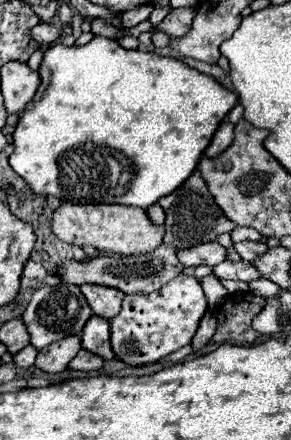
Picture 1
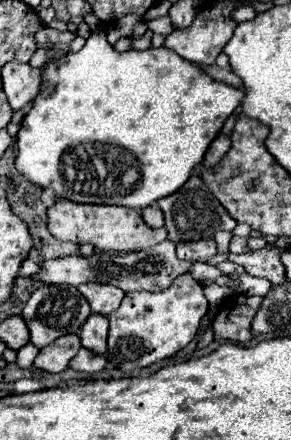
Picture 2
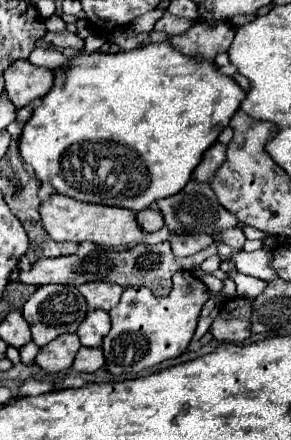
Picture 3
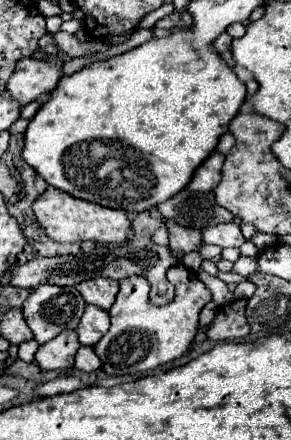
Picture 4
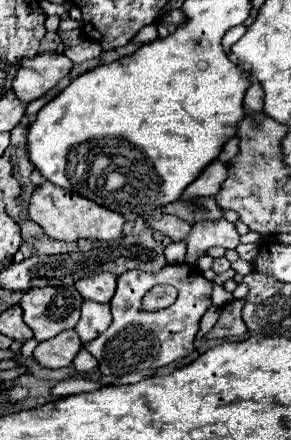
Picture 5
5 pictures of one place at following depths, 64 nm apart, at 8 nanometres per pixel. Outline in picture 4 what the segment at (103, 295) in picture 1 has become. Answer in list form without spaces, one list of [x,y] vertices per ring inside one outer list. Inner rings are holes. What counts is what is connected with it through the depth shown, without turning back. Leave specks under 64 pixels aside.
[[[108,278],[86,280],[86,282],[80,282],[76,288],[82,294],[82,298],[86,300],[86,304],[98,306],[102,310],[110,310],[120,292],[120,284],[116,280],[108,280]]]

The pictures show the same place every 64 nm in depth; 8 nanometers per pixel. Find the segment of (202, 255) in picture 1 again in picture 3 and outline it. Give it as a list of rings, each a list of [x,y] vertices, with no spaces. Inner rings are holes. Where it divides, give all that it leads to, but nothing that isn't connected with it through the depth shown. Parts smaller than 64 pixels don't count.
[[[172,236],[170,242],[172,242],[172,252],[178,258],[184,258],[208,248],[212,244],[212,238],[210,236]]]

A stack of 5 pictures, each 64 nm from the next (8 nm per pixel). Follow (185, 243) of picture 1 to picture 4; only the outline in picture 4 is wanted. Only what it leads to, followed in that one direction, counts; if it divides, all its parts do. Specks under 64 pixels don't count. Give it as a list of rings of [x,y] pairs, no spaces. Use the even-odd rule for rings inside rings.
[[[184,188],[184,192],[174,196],[172,200],[158,204],[158,210],[164,220],[174,220],[176,224],[198,230],[206,226],[234,222],[234,214],[218,206],[212,192],[190,192]]]

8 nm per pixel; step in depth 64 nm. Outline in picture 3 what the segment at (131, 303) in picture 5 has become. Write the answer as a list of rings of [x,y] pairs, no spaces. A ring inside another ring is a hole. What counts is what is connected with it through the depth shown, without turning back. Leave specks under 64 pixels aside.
[[[178,272],[168,296],[154,296],[148,288],[126,288],[118,306],[108,314],[112,318],[112,330],[104,338],[104,358],[108,372],[120,376],[124,372],[142,372],[162,360],[180,356],[196,330],[202,306],[208,300],[208,288],[192,274]]]

